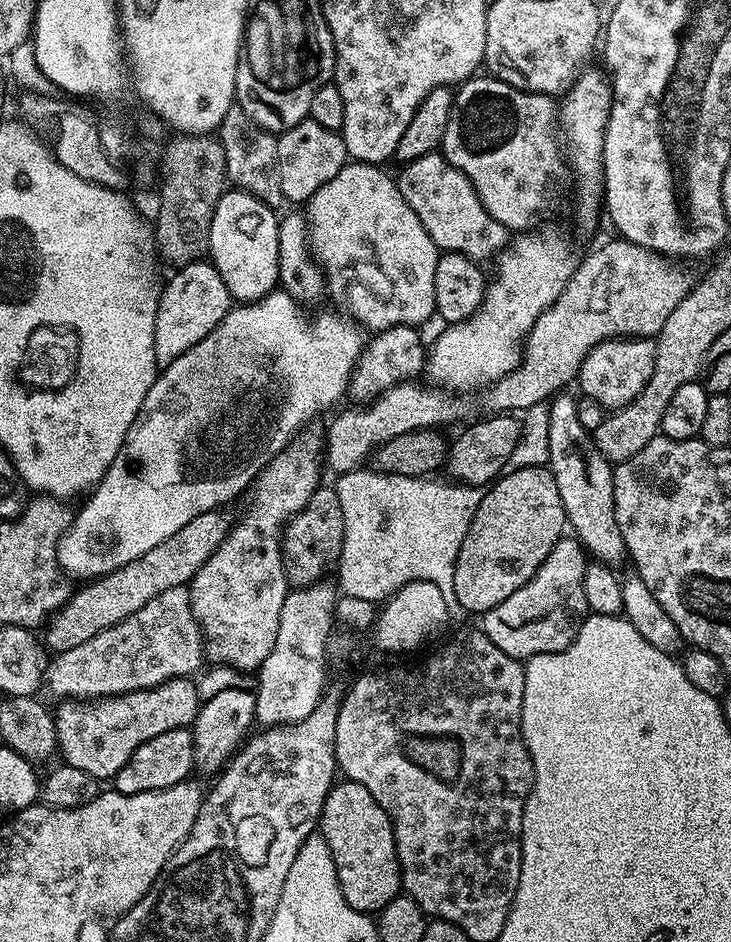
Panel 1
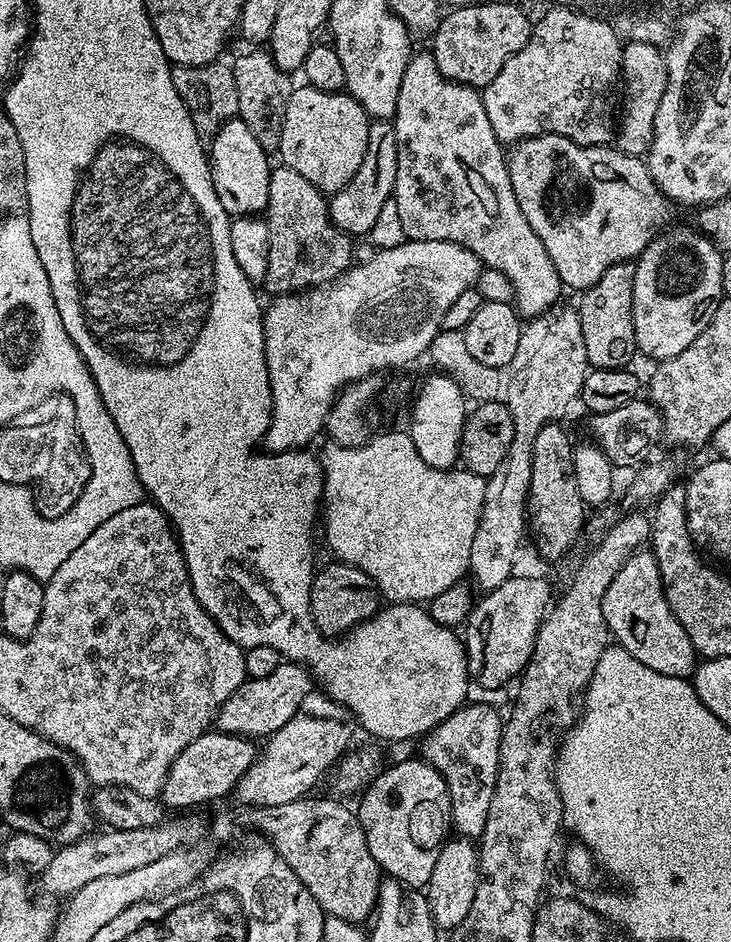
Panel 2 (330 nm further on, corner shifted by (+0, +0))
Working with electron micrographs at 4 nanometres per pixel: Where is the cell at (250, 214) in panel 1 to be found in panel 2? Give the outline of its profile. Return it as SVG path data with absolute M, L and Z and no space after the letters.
M239 118L226 120L218 130L218 134L210 141L208 163L212 169L214 194L218 194L218 202L222 202L222 210L228 212L229 217L260 214L267 209L270 198L270 174L273 165L268 164L269 153L254 138L250 126Z

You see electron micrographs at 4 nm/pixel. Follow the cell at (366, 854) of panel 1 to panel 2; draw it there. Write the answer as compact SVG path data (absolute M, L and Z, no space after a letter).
M423 758L415 759L400 760L385 772L377 771L359 797L358 815L366 834L366 846L370 846L370 854L374 854L374 862L381 873L420 890L430 882L440 847L449 839L452 807L450 790L446 790L442 774Z

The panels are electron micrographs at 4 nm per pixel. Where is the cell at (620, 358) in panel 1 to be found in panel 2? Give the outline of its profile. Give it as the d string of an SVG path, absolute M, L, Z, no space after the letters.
M623 260L594 286L583 289L584 296L578 303L580 321L582 322L582 342L586 342L586 358L592 368L628 368L632 359L637 359L636 339L634 338L634 274L635 263Z

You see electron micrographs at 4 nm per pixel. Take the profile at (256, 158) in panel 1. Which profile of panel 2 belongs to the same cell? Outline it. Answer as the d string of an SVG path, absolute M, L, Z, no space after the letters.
M248 50L245 56L240 56L236 60L236 64L231 65L234 74L234 83L238 86L238 118L242 122L246 122L246 126L250 126L250 132L254 134L254 138L258 138L258 142L263 146L265 152L275 153L280 147L280 136L282 122L284 121L286 102L292 93L294 82L291 75L284 69L278 68L273 62L272 55L266 50Z

